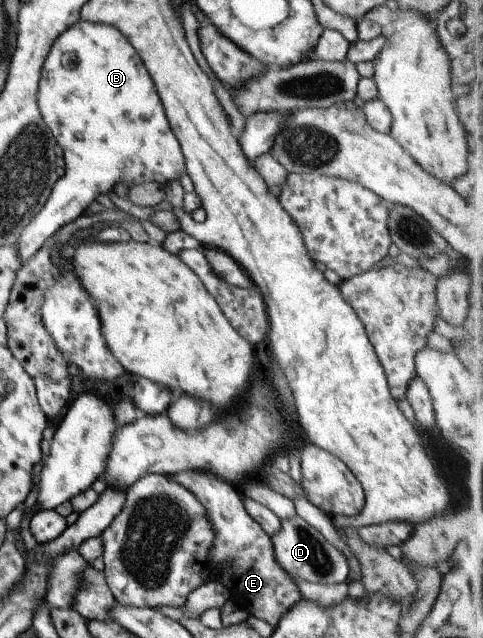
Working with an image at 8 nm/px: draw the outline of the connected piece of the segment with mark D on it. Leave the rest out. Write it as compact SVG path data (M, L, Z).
M299 515L281 520L279 532L270 536L275 560L281 568L297 578L319 584L339 584L346 582L349 564L345 555L315 528L309 525Z

